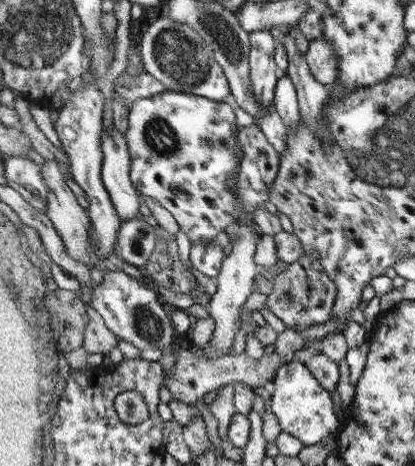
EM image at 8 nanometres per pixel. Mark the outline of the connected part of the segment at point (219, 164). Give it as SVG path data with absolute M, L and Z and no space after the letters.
M166 90L150 98L134 100L129 110L128 122L129 125L125 138L129 155L132 157L132 177L135 187L138 189L138 192L142 192L143 195L148 195L150 198L154 198L156 202L160 202L160 206L166 208L174 216L179 224L179 230L183 230L187 234L192 245L212 241L215 236L236 225L235 196L230 192L230 180L233 180L233 176L237 172L237 156L234 156L236 122L234 122L234 112L228 106L228 101L208 100L203 96Z

